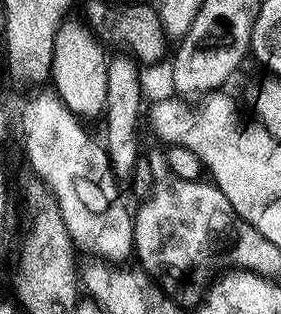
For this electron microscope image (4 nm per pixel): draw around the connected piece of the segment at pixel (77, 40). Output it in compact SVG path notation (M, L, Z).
M64 19L53 42L53 62L51 63L50 83L53 91L73 115L86 118L104 111L107 106L107 62L108 53L94 32L82 19Z

